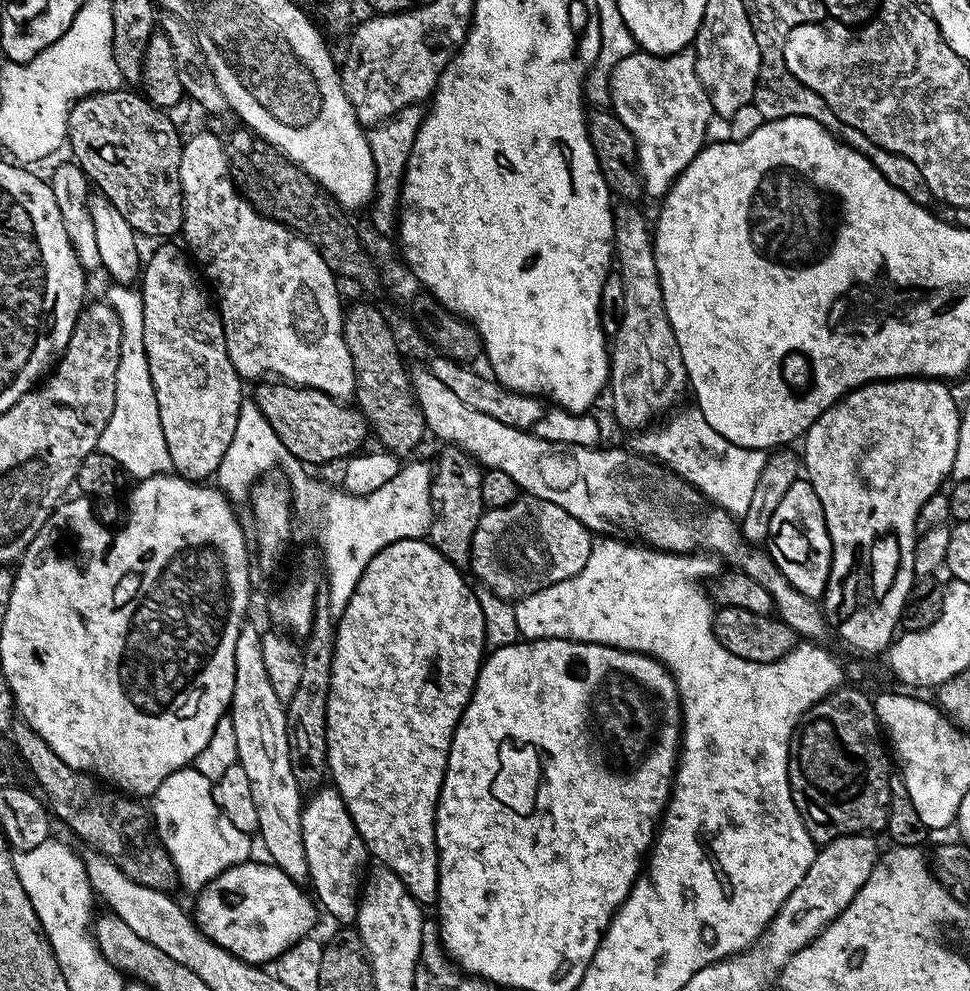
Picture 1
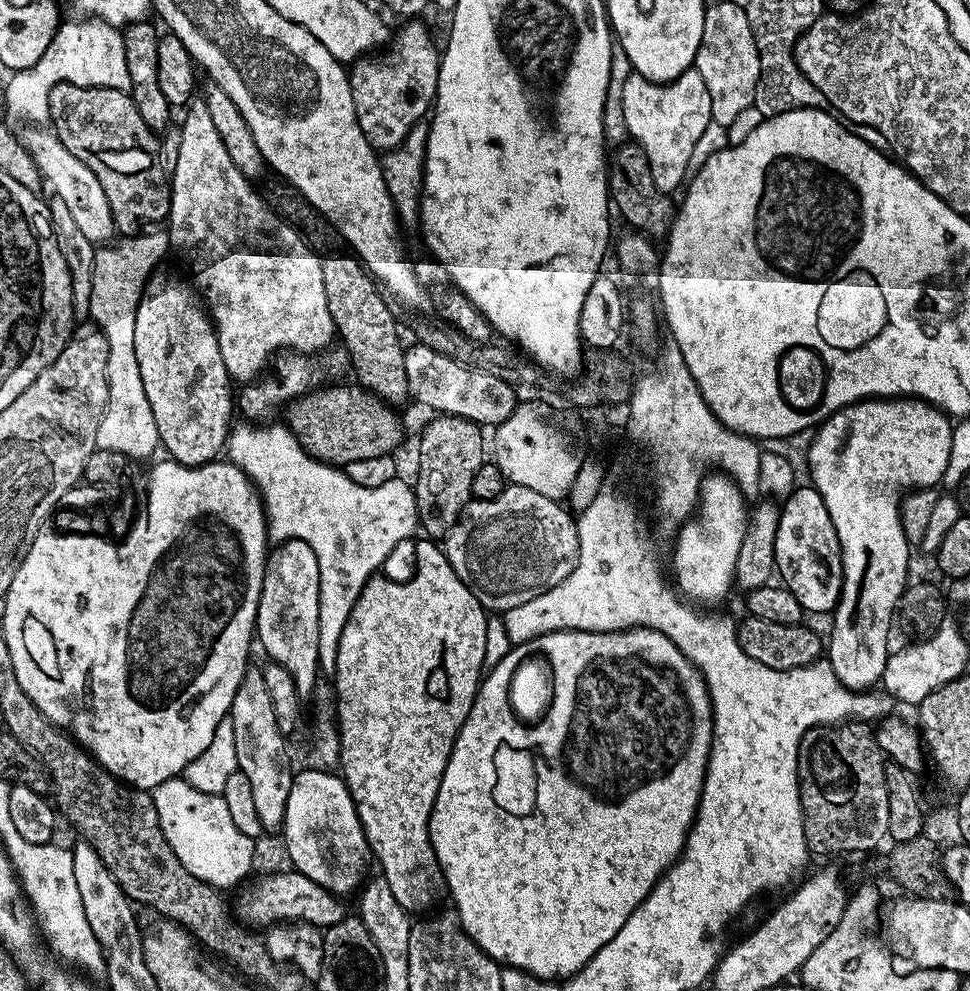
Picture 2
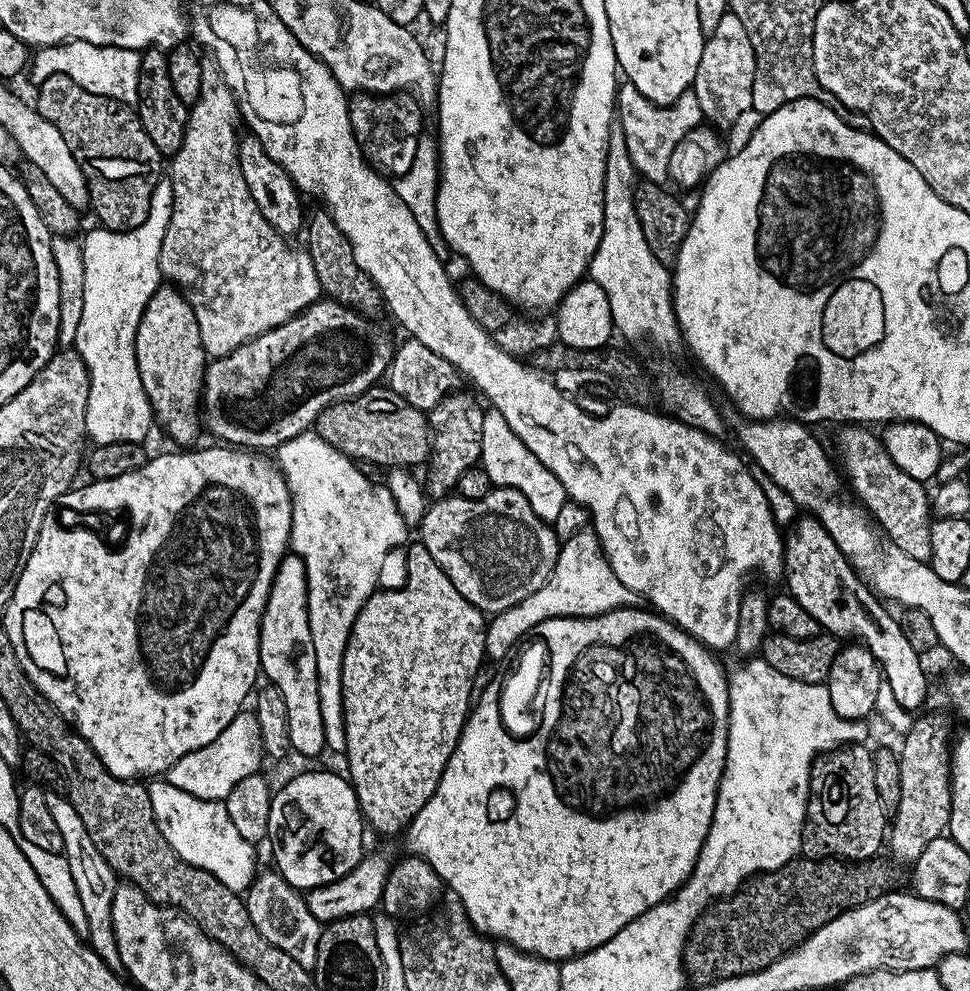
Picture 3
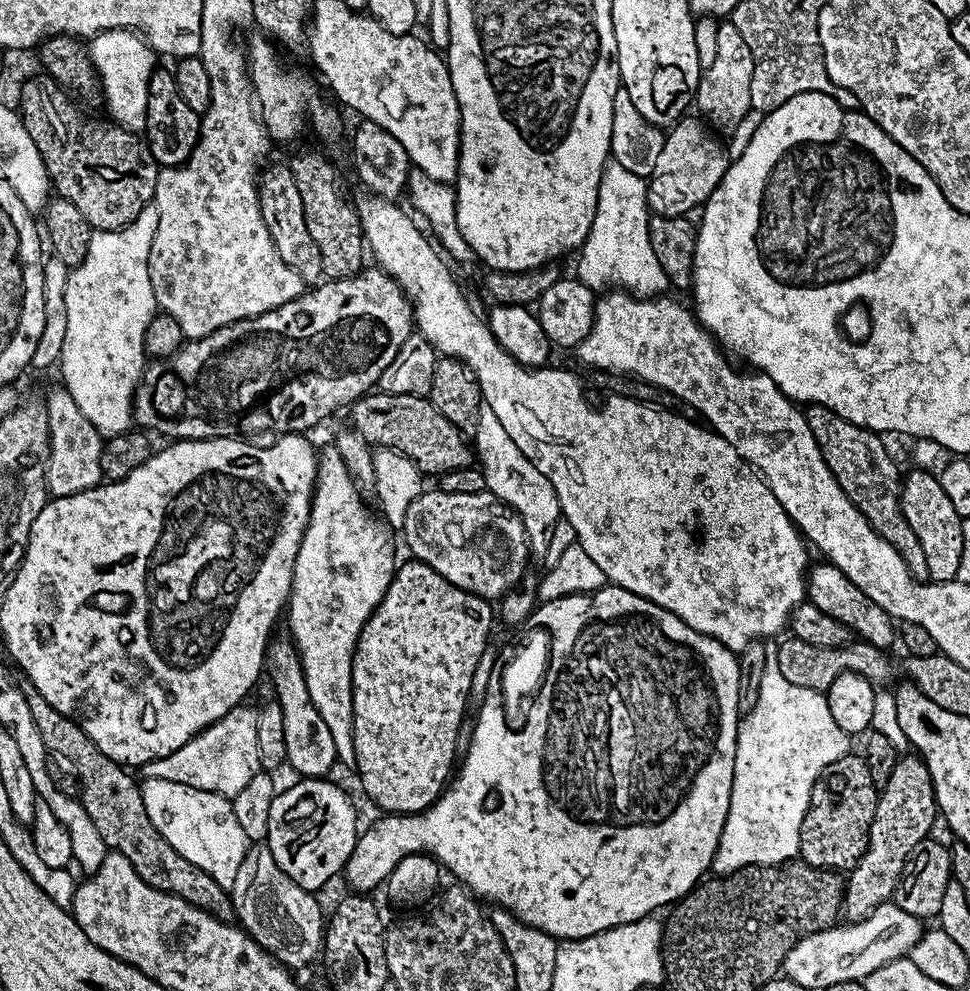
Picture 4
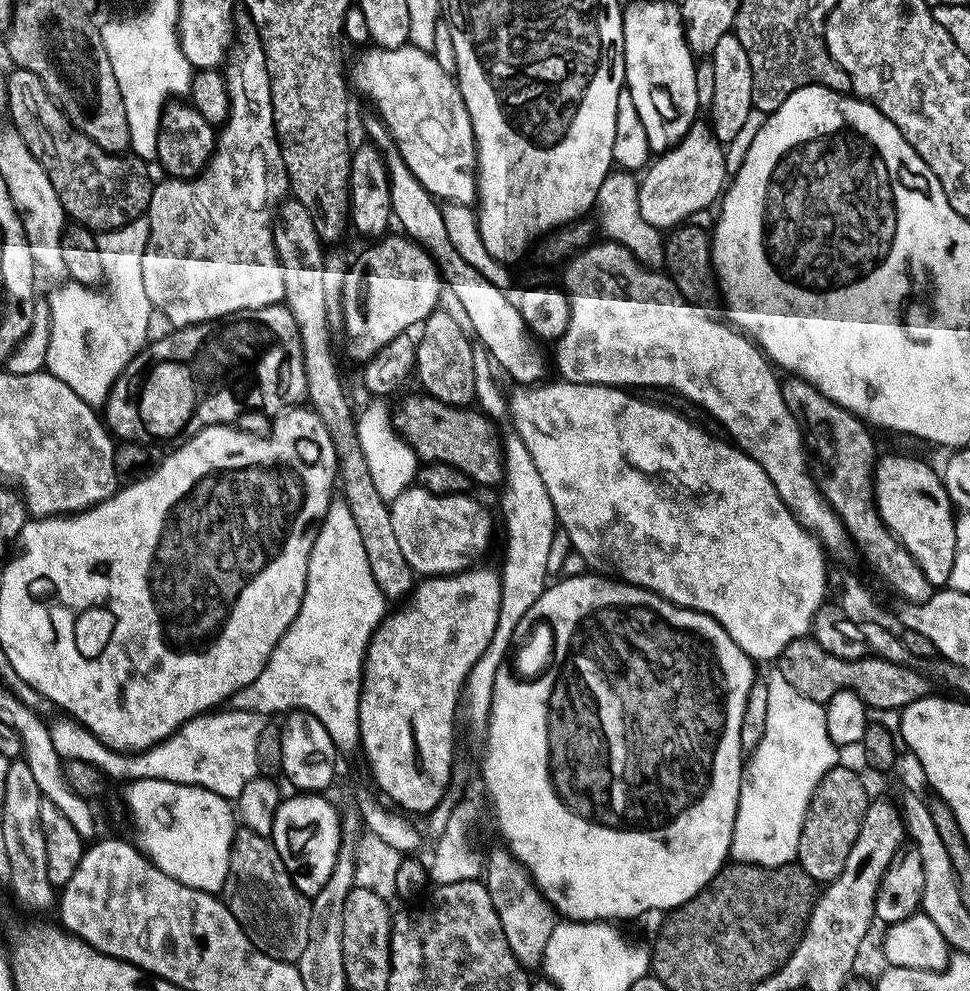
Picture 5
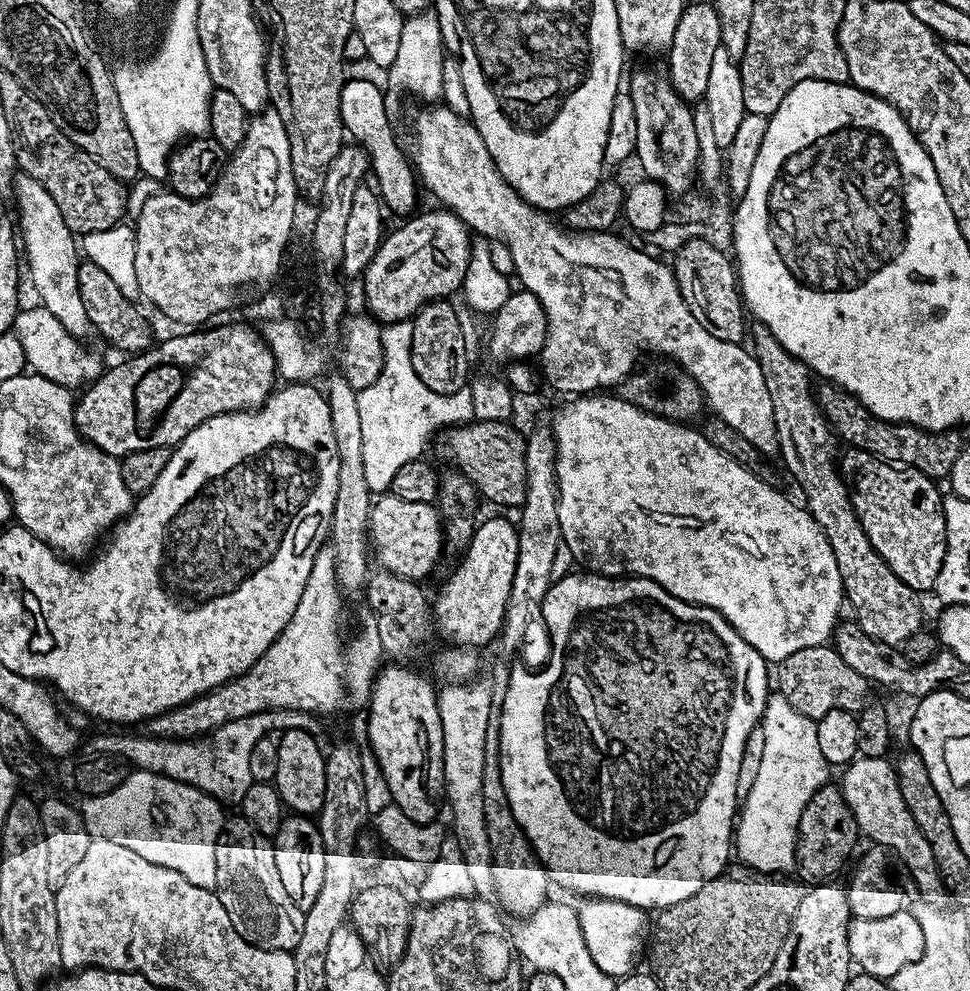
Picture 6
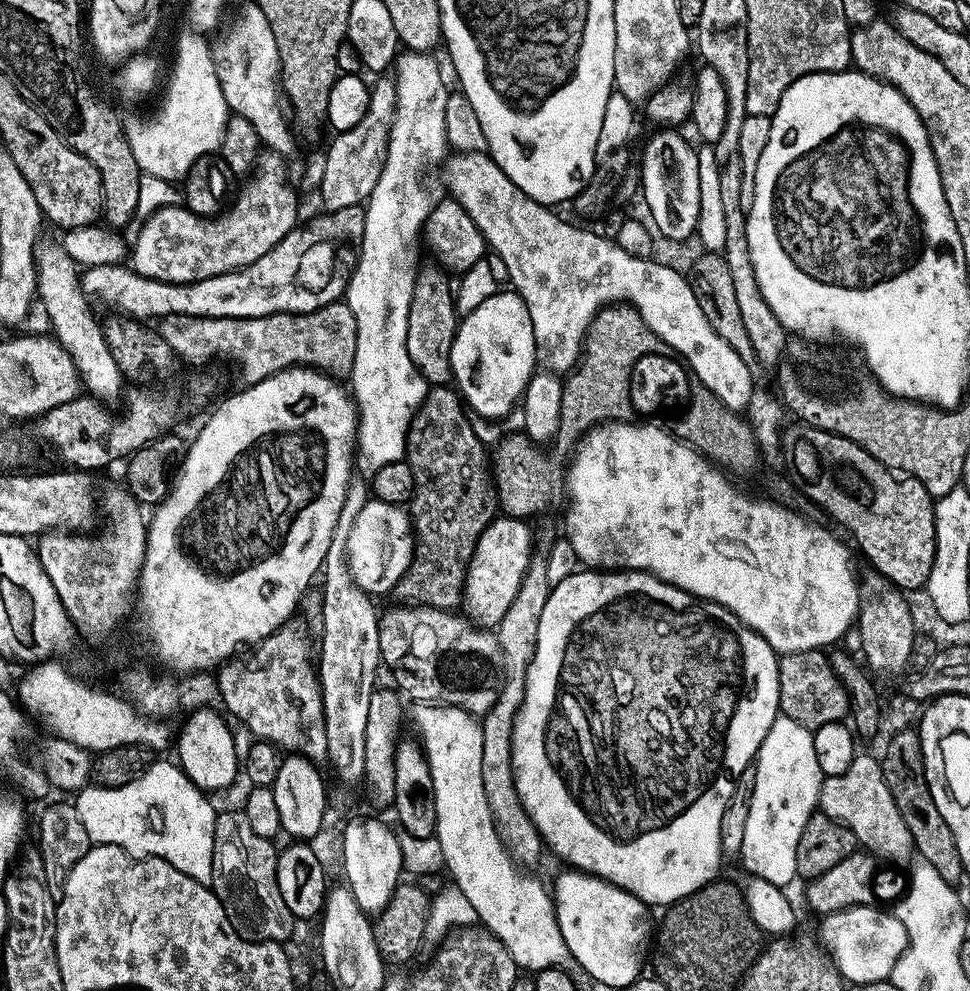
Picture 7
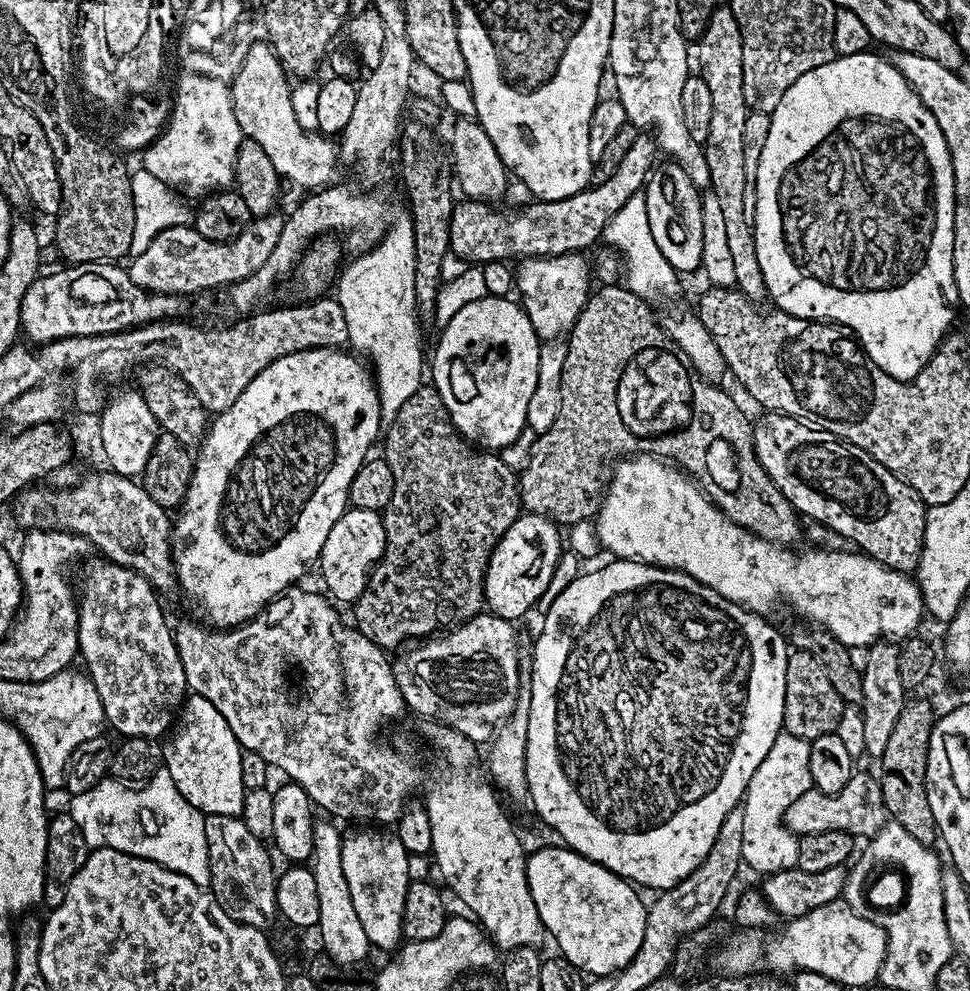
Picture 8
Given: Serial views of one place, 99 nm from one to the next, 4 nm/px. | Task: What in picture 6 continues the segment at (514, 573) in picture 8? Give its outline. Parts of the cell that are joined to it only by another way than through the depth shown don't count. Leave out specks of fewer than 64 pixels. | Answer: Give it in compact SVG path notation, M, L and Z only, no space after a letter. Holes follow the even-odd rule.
M492 516L489 520L481 519L475 525L472 541L463 549L460 565L448 576L448 581L440 588L436 600L431 601L434 628L452 644L465 644L468 648L480 648L497 639L500 627L504 624L504 615L510 598L510 586L514 582L514 566L518 562L517 525L500 516Z

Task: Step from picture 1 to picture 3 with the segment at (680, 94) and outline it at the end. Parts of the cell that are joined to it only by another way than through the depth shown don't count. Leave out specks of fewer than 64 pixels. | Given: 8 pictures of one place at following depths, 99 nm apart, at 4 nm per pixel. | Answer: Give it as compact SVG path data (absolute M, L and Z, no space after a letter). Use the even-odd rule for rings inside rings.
M627 82L619 85L615 111L618 113L618 123L622 126L622 134L625 135L626 150L637 173L643 179L659 185L669 179L670 156L678 142L695 128L701 127L704 120L695 91L683 92L674 103L662 105L650 102L633 84Z

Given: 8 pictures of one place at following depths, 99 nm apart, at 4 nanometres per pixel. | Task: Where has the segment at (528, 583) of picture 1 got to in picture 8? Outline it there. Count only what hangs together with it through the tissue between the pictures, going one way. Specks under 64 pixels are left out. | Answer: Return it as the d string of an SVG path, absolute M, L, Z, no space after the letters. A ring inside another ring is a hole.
M349 507L334 526L330 526L330 534L326 534L326 546L322 546L318 567L324 575L327 595L333 601L351 605L368 586L368 577L373 568L380 563L384 556L386 530L384 517L374 510L358 510Z

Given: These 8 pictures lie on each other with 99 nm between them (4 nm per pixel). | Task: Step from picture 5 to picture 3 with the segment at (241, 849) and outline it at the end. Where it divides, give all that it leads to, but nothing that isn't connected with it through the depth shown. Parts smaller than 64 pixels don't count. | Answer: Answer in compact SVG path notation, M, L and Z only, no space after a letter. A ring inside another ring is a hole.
M275 870L261 871L252 881L246 893L246 903L250 922L258 926L258 934L266 938L278 950L286 950L298 966L312 970L315 969L318 958L318 938L322 922L310 914L307 899L297 889L291 888Z

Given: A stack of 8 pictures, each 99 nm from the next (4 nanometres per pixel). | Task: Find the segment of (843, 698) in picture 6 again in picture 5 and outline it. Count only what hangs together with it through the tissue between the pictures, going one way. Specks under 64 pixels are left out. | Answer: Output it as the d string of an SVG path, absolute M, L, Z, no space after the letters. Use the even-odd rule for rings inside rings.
M811 638L795 640L782 650L778 658L778 670L798 690L798 694L806 694L806 698L816 700L825 705L834 694L841 690L850 690L862 698L869 709L902 709L910 702L918 702L929 695L930 680L923 671L916 666L895 664L889 660L879 660L877 656L868 656L865 660L843 660L834 658L818 642Z

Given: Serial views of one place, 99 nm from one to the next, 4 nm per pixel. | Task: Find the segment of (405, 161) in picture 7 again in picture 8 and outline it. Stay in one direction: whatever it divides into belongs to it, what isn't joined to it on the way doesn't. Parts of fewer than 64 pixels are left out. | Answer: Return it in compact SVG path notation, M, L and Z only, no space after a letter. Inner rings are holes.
M407 215L397 220L395 217L373 248L359 253L347 264L348 261L335 281L334 298L342 306L342 314L346 314L348 344L353 349L361 348L356 350L370 361L380 399L381 417L391 422L410 399L410 394L422 387L423 380L420 379L426 376L426 352L424 356L420 349L420 324L416 321L416 251L411 219Z

